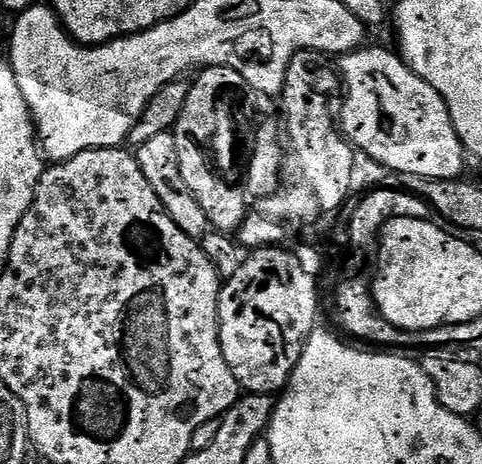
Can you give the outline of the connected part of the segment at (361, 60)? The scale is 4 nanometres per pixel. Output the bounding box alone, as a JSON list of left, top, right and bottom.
[338,47,466,181]

